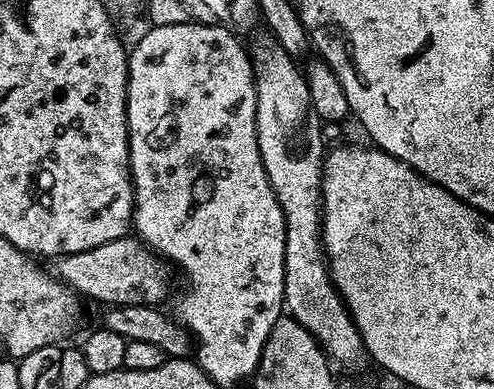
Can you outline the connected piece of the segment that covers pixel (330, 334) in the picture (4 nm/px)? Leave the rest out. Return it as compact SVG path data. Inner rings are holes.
M269 32L262 34L255 33L254 39L248 42L248 53L250 61L254 63L254 87L256 88L256 140L260 148L260 160L264 164L264 172L268 176L268 184L272 188L272 192L276 196L276 200L280 204L280 212L284 212L284 296L282 304L285 313L289 317L294 318L298 323L313 336L322 348L322 353L335 367L343 366L346 370L358 370L365 362L368 362L366 353L366 345L360 336L360 332L356 328L354 318L350 315L350 309L346 307L346 301L338 295L338 290L334 286L334 281L330 279L330 263L326 260L326 246L322 242L322 163L324 161L324 149L322 150L322 130L320 119L314 113L312 108L312 96L308 92L308 84L306 83L306 75L295 64L295 59L291 57L281 44Z

